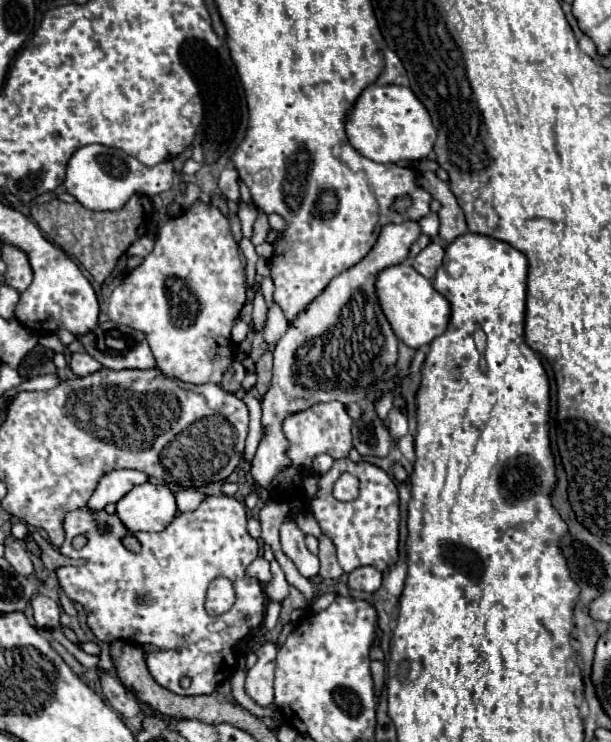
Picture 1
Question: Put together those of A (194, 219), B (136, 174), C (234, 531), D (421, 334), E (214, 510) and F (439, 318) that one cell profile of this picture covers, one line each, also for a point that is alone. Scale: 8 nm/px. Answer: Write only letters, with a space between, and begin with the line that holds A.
A
B
C E
D F

